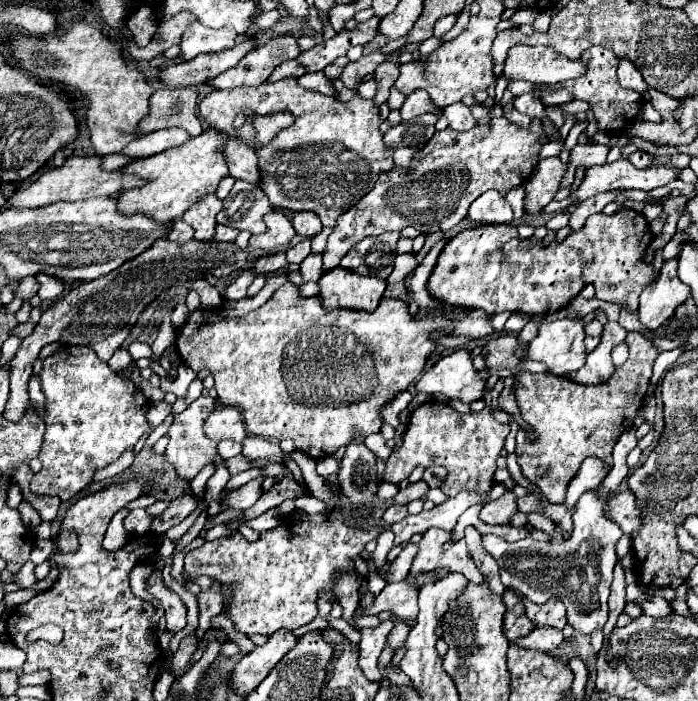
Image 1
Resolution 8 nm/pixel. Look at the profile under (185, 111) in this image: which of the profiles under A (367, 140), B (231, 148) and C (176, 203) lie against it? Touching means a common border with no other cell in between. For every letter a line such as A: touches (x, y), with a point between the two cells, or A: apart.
A: touches (198, 111)
B: apart
C: touches (199, 134)

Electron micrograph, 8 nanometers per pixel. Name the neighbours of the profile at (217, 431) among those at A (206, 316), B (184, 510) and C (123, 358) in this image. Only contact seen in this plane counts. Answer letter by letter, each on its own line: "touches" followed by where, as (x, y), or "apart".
A: touches (236, 410)
B: apart
C: apart

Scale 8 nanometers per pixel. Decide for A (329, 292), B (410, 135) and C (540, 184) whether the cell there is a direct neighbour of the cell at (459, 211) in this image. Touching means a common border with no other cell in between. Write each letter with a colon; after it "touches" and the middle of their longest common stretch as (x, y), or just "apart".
A: touches (330, 269)
B: touches (415, 154)
C: touches (531, 173)

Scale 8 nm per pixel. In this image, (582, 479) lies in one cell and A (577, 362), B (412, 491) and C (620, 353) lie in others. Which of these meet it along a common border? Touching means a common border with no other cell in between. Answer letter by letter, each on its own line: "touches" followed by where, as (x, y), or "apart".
A: apart
B: apart
C: apart

